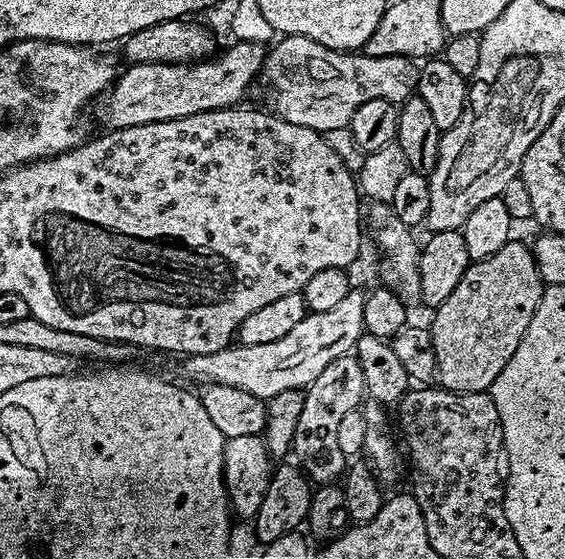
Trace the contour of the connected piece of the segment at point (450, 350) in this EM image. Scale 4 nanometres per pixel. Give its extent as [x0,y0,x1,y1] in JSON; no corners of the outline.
[429,240,544,394]

